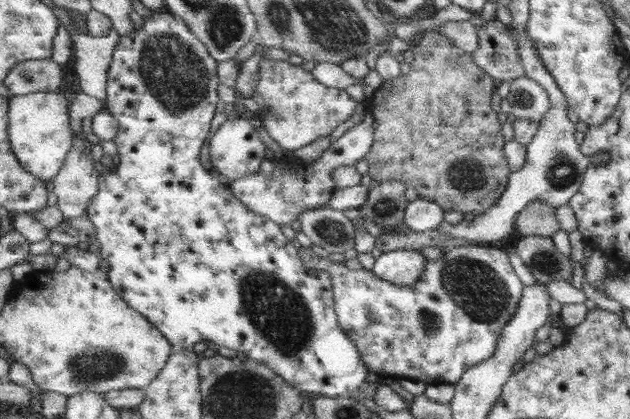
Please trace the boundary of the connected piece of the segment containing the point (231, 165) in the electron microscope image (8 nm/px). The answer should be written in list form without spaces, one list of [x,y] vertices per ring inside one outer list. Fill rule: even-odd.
[[[243,118],[226,120],[211,141],[211,162],[214,169],[236,181],[260,169],[267,148],[256,127]]]

